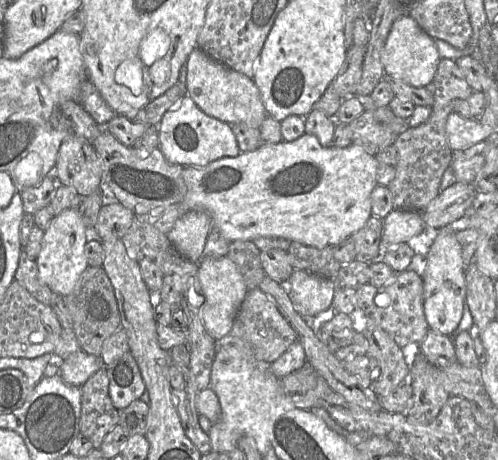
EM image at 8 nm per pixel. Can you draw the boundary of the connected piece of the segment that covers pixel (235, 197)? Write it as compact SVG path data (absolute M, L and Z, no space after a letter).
M305 133L294 141L261 146L204 166L184 166L185 198L151 219L167 234L184 214L201 210L210 215L212 226L230 243L277 237L319 249L334 247L372 216L371 192L378 185L377 168L375 156L360 145L324 147L315 135Z

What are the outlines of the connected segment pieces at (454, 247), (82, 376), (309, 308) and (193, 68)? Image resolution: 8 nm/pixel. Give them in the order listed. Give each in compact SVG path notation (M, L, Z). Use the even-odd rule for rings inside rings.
M440 229L428 248L423 280L423 308L430 330L451 336L459 326L464 310L466 282L462 248L455 233Z
M79 350L60 363L58 375L67 384L82 387L102 367L104 367L104 364L100 356L90 355Z
M295 269L289 280L281 285L285 285L294 309L302 317L318 316L332 306L333 279Z
M199 46L190 53L187 59L186 85L188 95L201 110L230 125L245 123L260 128L268 116L254 80L214 60Z

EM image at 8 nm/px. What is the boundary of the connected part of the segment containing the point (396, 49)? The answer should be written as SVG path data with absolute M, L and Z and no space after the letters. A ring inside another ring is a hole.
M411 15L394 21L381 54L385 77L401 80L417 88L425 87L433 81L440 60L435 39Z

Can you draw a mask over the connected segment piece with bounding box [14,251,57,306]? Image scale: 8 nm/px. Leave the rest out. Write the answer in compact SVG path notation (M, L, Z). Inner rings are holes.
M25 251L20 253L14 280L22 284L39 302L51 306L57 297L38 277L36 260L31 260Z

